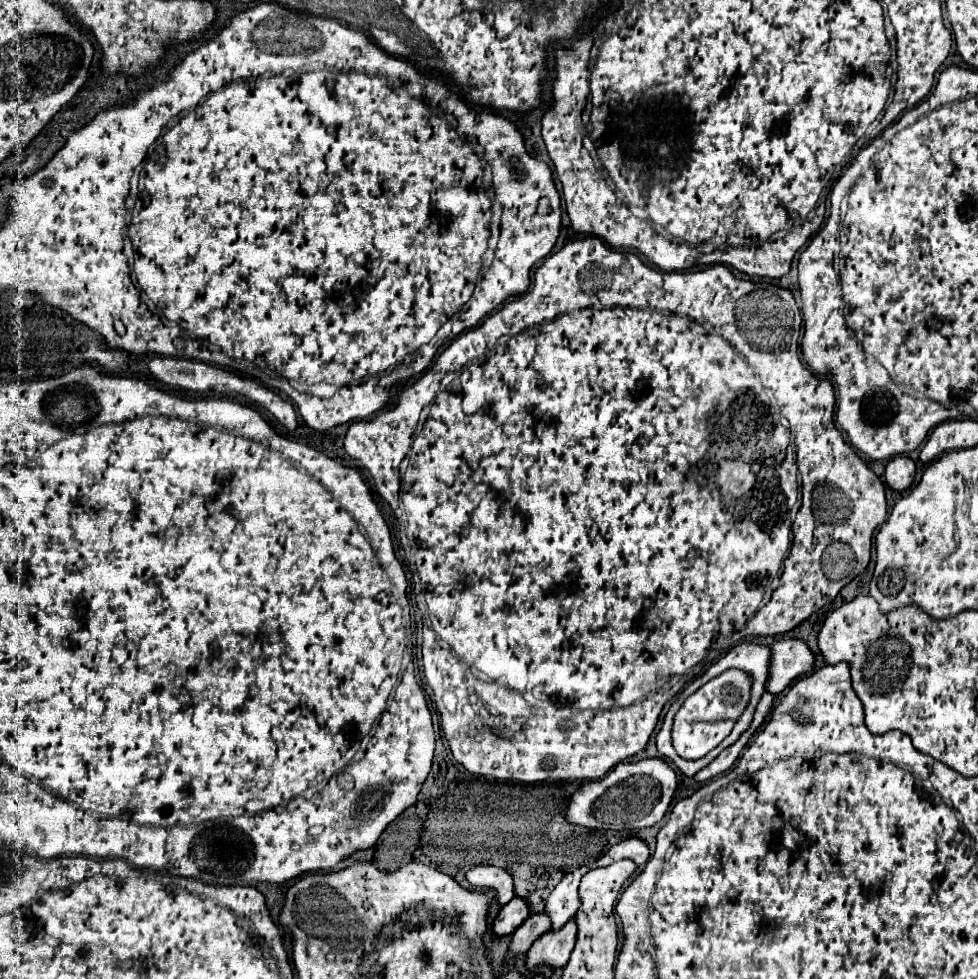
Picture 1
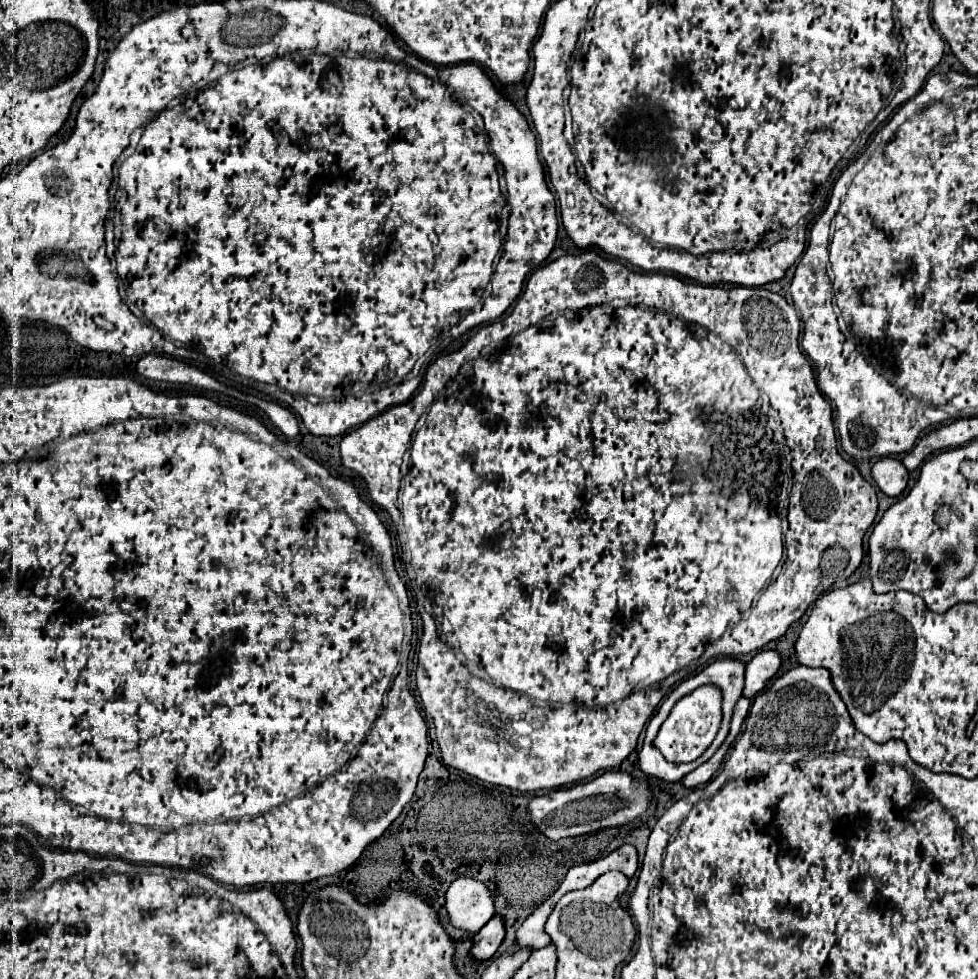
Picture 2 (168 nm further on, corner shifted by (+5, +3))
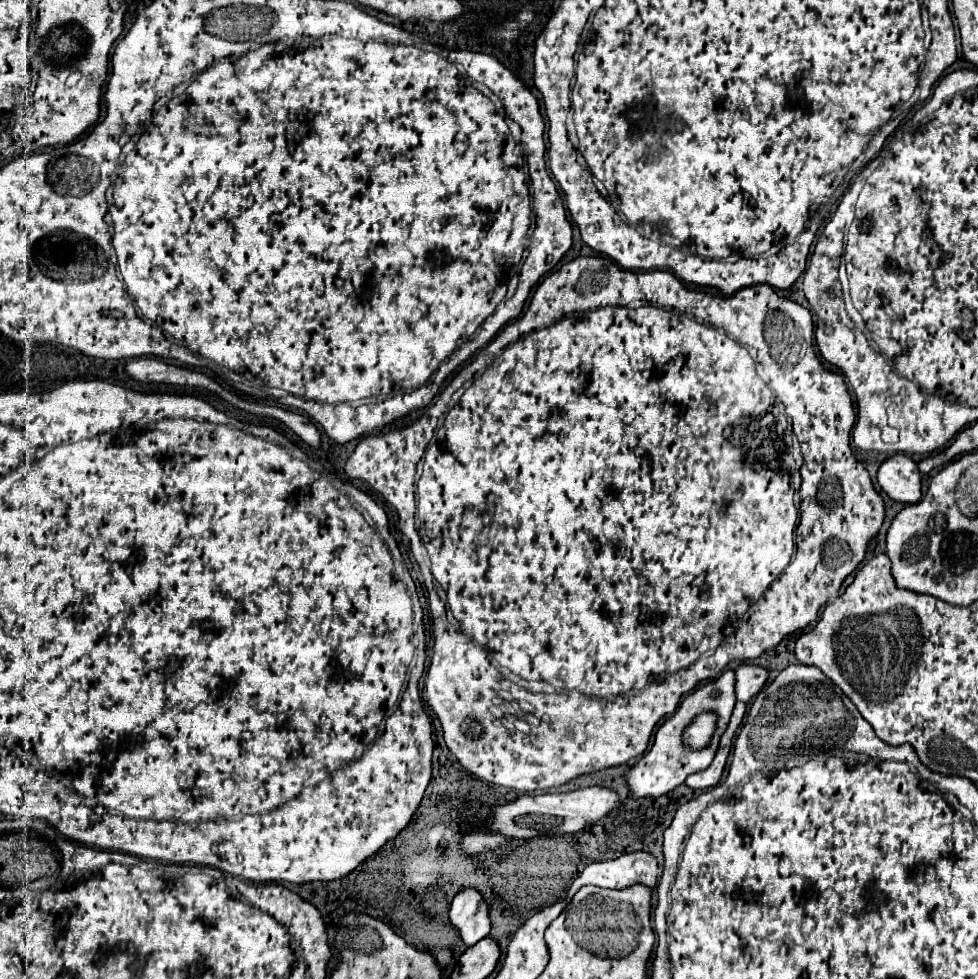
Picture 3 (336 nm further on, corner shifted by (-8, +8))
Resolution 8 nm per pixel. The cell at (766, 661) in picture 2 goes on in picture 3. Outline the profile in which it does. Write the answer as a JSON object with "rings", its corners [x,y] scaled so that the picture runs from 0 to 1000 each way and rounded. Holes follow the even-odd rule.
{"rings":[[[759,676],[753,682],[753,713],[757,717],[767,717],[783,699],[787,684],[781,680]]]}

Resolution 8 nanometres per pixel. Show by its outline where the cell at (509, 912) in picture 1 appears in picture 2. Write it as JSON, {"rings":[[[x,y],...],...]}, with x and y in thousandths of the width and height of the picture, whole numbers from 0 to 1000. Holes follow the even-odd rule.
{"rings":[[[506,935],[498,945],[492,947],[492,951],[484,957],[484,967],[482,967],[482,975],[486,982],[498,982],[500,978],[506,975],[506,971],[510,969],[512,961],[516,955],[516,947],[514,941],[510,939],[510,935]]]}

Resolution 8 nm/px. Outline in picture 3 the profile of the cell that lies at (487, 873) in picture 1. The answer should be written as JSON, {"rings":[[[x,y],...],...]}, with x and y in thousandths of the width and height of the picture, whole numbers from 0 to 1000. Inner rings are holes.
{"rings":[[[474,907],[464,915],[460,925],[460,942],[470,950],[476,966],[487,964],[501,954],[501,930],[487,907]]]}

